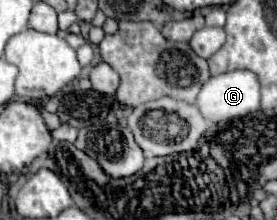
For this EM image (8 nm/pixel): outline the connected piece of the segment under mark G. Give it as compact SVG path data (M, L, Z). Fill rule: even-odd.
M251 71L211 77L199 91L197 107L209 121L231 121L259 111L259 83Z

